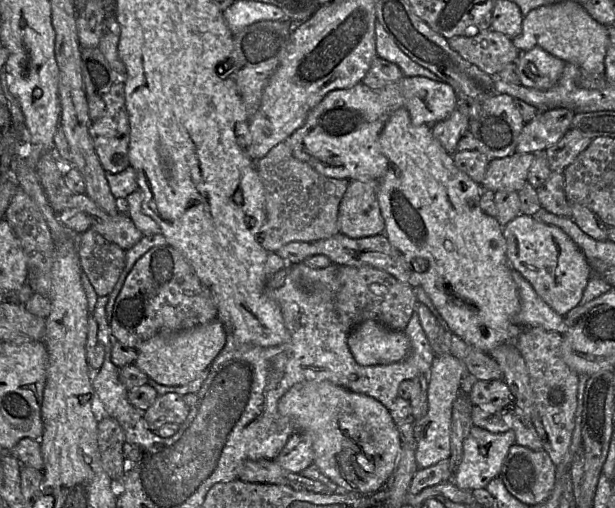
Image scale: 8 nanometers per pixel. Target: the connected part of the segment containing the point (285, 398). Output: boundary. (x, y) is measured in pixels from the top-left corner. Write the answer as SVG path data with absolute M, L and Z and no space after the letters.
M328 381L301 382L281 397L278 411L289 419L294 432L305 431L312 435L313 463L339 489L376 492L391 478L402 444L390 411L378 400Z

